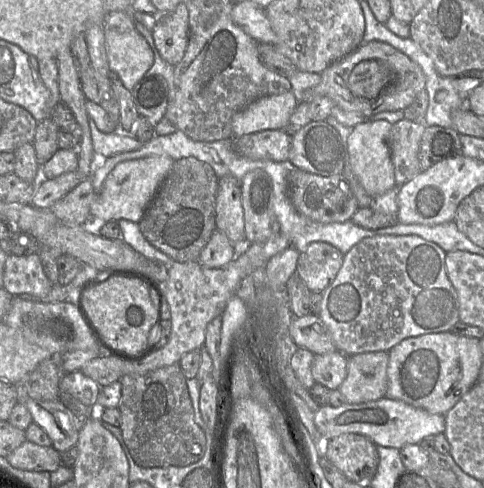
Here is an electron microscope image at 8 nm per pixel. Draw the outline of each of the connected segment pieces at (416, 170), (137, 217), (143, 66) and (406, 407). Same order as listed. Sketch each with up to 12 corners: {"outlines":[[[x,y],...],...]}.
{"outlines":[[[425,123],[393,124],[389,146],[397,186],[421,172]],[[174,162],[118,163],[90,214],[139,223]],[[133,18],[104,20],[110,70],[132,90],[154,63]],[[383,397],[319,406],[322,438],[360,434],[401,449],[445,431],[445,415]]]}

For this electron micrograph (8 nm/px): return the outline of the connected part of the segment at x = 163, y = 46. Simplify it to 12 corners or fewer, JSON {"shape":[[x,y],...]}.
{"shape":[[185,1],[162,15],[152,34],[175,67],[189,42]]}

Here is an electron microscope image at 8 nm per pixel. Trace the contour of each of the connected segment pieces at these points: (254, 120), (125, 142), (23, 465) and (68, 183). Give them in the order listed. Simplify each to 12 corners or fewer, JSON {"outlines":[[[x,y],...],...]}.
{"outlines":[[[293,90],[261,97],[233,116],[233,136],[282,129]],[[90,117],[98,158],[135,151],[146,143],[131,133],[102,132]],[[25,441],[6,457],[15,468],[53,472],[62,454]],[[76,171],[39,182],[30,204],[50,209],[84,179]]]}

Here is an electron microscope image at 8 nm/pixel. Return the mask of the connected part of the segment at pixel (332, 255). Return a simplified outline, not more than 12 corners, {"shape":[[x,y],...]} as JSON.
{"shape":[[327,242],[300,253],[296,273],[311,292],[334,281],[344,254]]}

